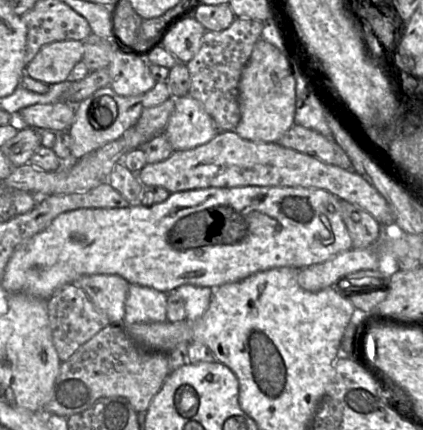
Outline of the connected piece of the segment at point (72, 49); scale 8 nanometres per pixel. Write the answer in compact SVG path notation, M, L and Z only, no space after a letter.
M63 40L46 44L26 66L25 75L48 85L64 82L74 66L82 61L83 53L83 41Z

